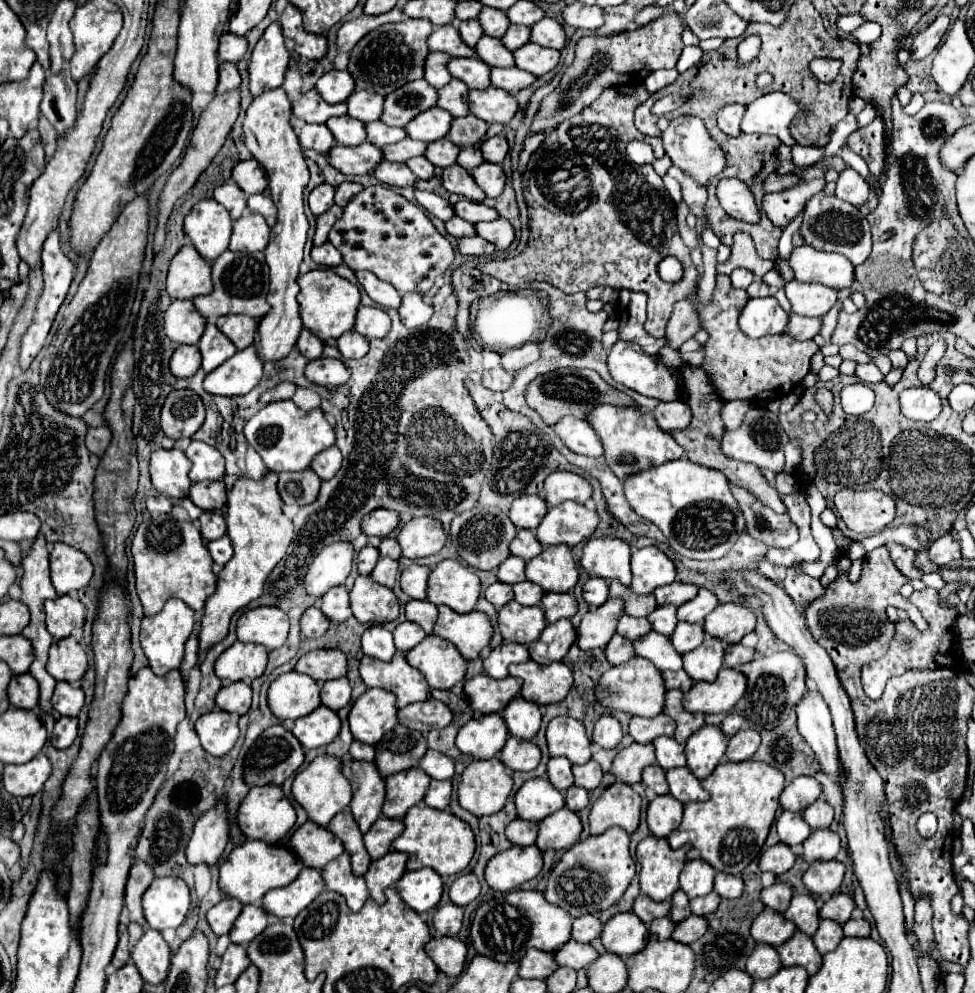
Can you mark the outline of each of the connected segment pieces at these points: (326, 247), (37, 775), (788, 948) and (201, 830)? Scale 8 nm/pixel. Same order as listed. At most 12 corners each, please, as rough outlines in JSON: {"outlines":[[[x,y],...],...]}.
{"outlines":[[[330,241],[312,249],[314,263],[336,267],[342,253]],[[44,753],[24,765],[4,767],[4,789],[36,795],[50,777]],[[796,931],[778,947],[784,967],[814,975],[822,965],[812,937]],[[226,799],[196,821],[188,861],[214,865],[228,843]]]}

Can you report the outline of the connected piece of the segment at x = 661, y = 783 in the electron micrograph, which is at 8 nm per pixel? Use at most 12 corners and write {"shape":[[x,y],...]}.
{"shape":[[660,765],[642,773],[642,783],[658,795],[668,793],[666,773]]}

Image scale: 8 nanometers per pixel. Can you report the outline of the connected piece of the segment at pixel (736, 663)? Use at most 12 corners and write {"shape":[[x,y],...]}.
{"shape":[[742,643],[726,647],[726,665],[738,669],[754,659],[754,649]]}

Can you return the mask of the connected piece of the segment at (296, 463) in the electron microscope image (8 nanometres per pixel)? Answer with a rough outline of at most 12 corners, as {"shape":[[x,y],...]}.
{"shape":[[274,401],[246,425],[274,471],[302,471],[334,445],[322,409]]}

